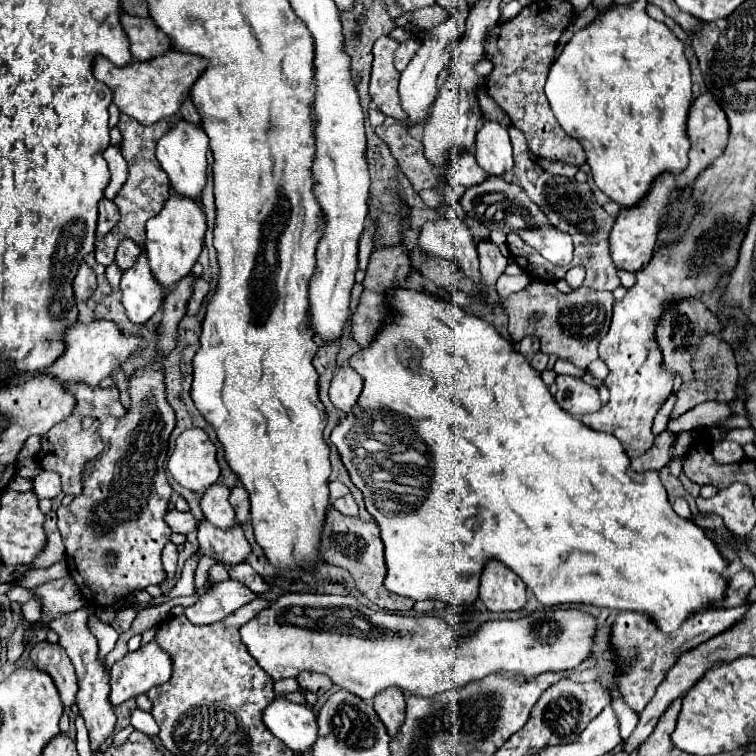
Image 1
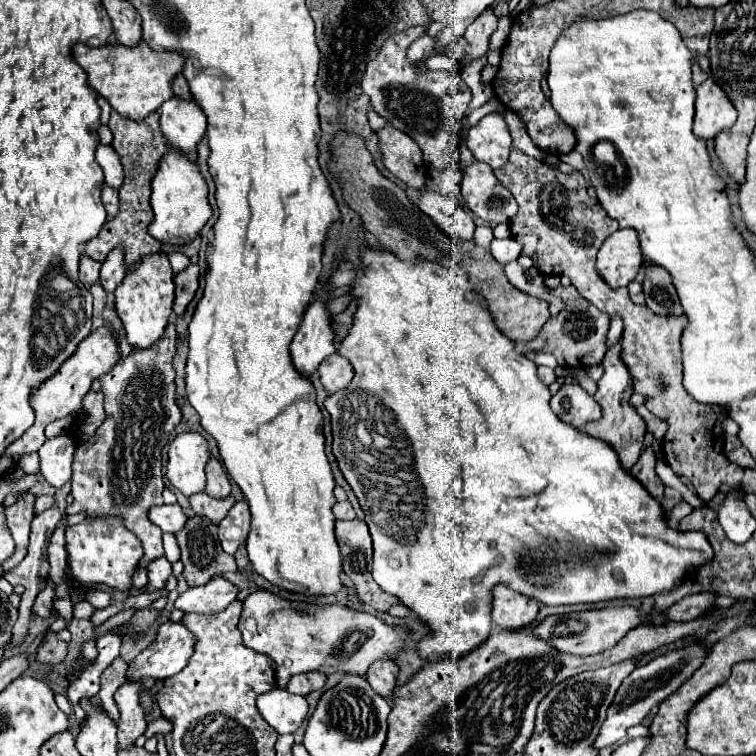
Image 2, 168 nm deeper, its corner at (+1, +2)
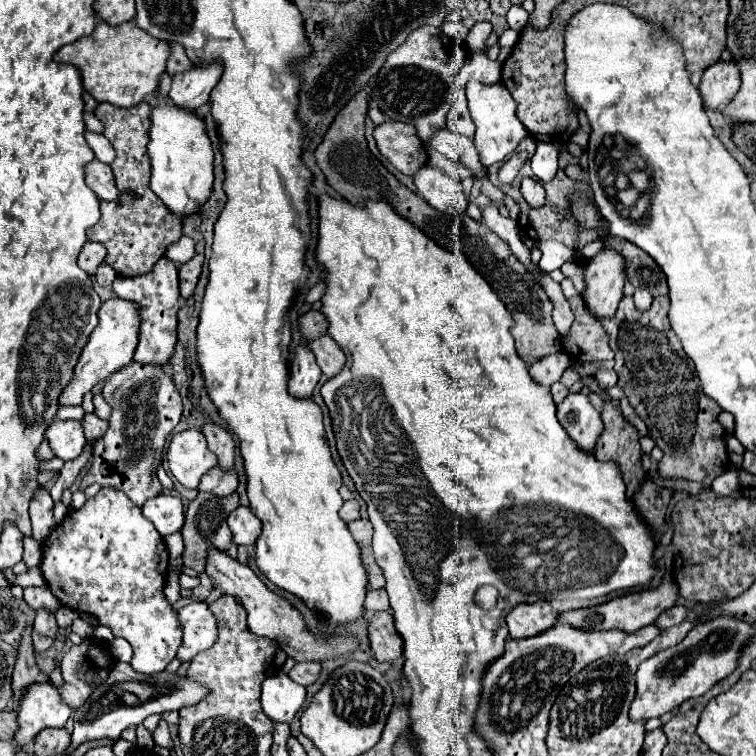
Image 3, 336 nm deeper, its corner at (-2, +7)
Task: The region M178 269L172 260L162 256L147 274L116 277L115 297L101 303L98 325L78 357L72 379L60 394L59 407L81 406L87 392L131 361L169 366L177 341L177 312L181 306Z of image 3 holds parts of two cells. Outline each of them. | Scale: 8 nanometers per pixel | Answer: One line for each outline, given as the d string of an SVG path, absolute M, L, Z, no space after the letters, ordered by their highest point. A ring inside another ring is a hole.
M162 256L147 274L132 277L117 276L113 282L115 297L139 306L138 344L133 356L136 363L169 366L174 355L177 341L177 312L181 306L178 269L172 260Z
M113 297L101 303L98 309L98 325L90 333L80 357L75 364L73 376L59 397L59 407L81 406L82 398L98 383L108 379L113 372L120 370L133 361L138 344L138 327L140 324L139 306L121 298Z

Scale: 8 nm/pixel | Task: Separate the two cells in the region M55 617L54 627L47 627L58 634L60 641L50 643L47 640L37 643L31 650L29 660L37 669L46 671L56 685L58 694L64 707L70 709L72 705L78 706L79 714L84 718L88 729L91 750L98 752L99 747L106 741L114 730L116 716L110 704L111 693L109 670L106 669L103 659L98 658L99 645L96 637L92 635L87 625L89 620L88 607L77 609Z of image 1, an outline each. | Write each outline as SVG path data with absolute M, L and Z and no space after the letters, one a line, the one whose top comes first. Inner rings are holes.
M88 607L77 609L63 615L55 617L54 627L47 627L60 637L59 644L66 649L68 656L72 660L78 678L79 691L77 694L77 706L79 714L84 718L86 729L88 729L91 750L98 752L99 747L106 741L114 730L116 716L114 708L110 704L109 696L111 693L109 670L106 669L103 659L98 658L99 645L96 637L92 635L87 625L89 620Z
M46 640L37 643L29 654L29 660L35 667L46 671L54 680L63 706L70 709L72 705L76 705L79 691L78 678L66 649L59 642L50 643Z

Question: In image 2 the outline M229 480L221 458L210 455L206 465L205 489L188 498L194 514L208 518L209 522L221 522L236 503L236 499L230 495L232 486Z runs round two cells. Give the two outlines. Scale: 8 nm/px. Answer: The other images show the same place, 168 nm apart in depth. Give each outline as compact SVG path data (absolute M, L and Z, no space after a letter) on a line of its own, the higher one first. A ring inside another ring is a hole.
M210 455L209 462L206 465L206 486L204 491L210 497L228 497L232 488L229 480L230 478L224 465L222 465L221 458L217 459L217 457Z
M204 490L194 493L188 498L194 514L208 518L209 522L218 524L236 503L233 495L224 498L210 497Z

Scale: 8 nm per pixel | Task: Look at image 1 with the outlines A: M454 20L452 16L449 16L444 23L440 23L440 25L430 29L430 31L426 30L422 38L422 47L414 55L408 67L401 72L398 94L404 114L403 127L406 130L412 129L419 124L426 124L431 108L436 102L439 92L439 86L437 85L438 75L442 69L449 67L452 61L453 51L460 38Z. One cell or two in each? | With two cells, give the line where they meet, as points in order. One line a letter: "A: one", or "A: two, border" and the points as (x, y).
A: one

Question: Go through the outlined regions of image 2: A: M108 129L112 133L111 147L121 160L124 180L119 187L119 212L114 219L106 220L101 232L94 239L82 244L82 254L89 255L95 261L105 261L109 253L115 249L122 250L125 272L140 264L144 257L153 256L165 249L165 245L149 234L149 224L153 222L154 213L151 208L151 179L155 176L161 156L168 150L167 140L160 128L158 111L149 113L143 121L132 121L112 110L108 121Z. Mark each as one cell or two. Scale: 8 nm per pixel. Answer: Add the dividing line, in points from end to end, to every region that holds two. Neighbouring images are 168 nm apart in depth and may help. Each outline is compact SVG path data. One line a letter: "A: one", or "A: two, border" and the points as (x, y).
A: one

